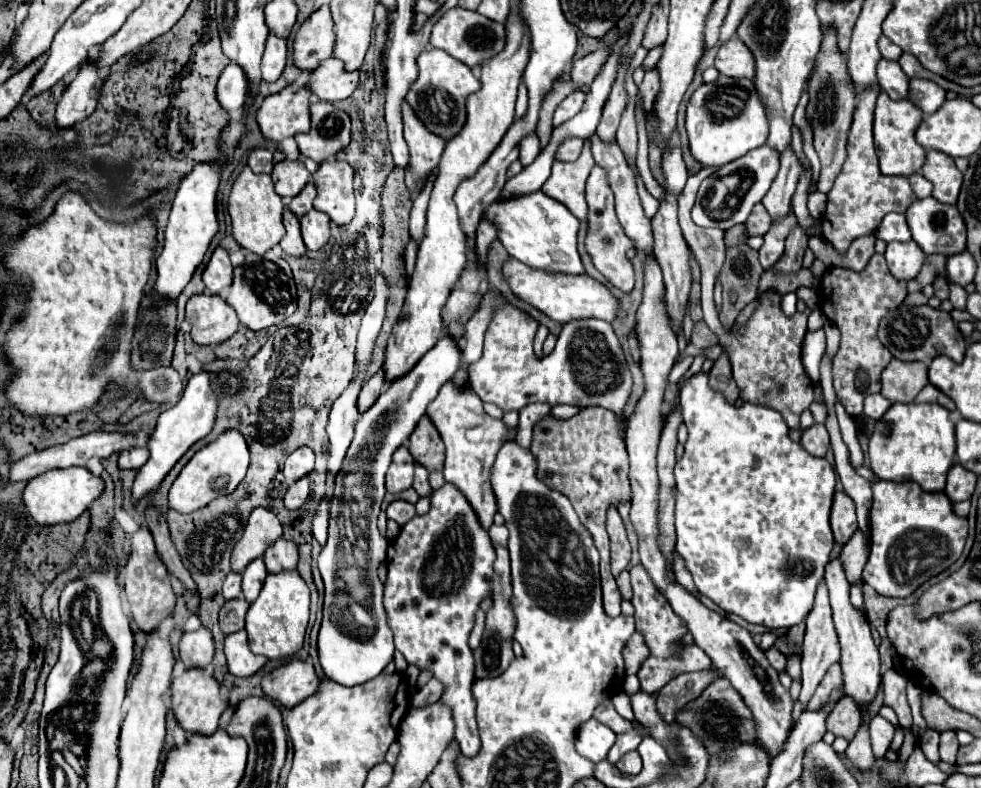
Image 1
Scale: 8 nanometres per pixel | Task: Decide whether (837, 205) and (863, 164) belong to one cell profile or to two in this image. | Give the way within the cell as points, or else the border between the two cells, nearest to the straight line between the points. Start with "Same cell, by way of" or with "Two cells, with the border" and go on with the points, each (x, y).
Same cell, by way of (843, 181)

